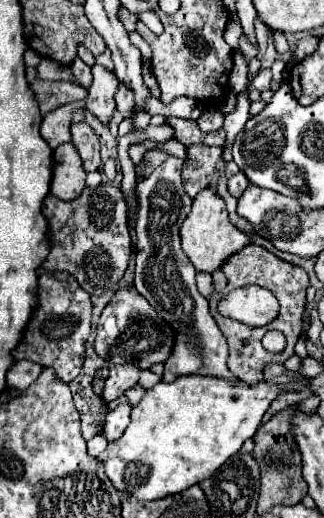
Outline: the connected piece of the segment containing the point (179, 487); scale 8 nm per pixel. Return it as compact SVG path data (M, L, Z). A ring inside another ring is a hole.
M199 375L179 377L171 383L159 381L159 385L147 389L143 399L137 405L133 405L131 423L119 437L119 441L109 443L107 449L101 455L97 455L97 459L103 463L103 469L117 491L125 491L141 501L155 501L167 495L175 495L211 477L211 473L215 473L231 455L235 455L241 449L241 445L257 433L265 411L279 393L301 389L301 381L287 383L285 389L281 389L269 383L247 385L243 381L223 381L219 377Z

